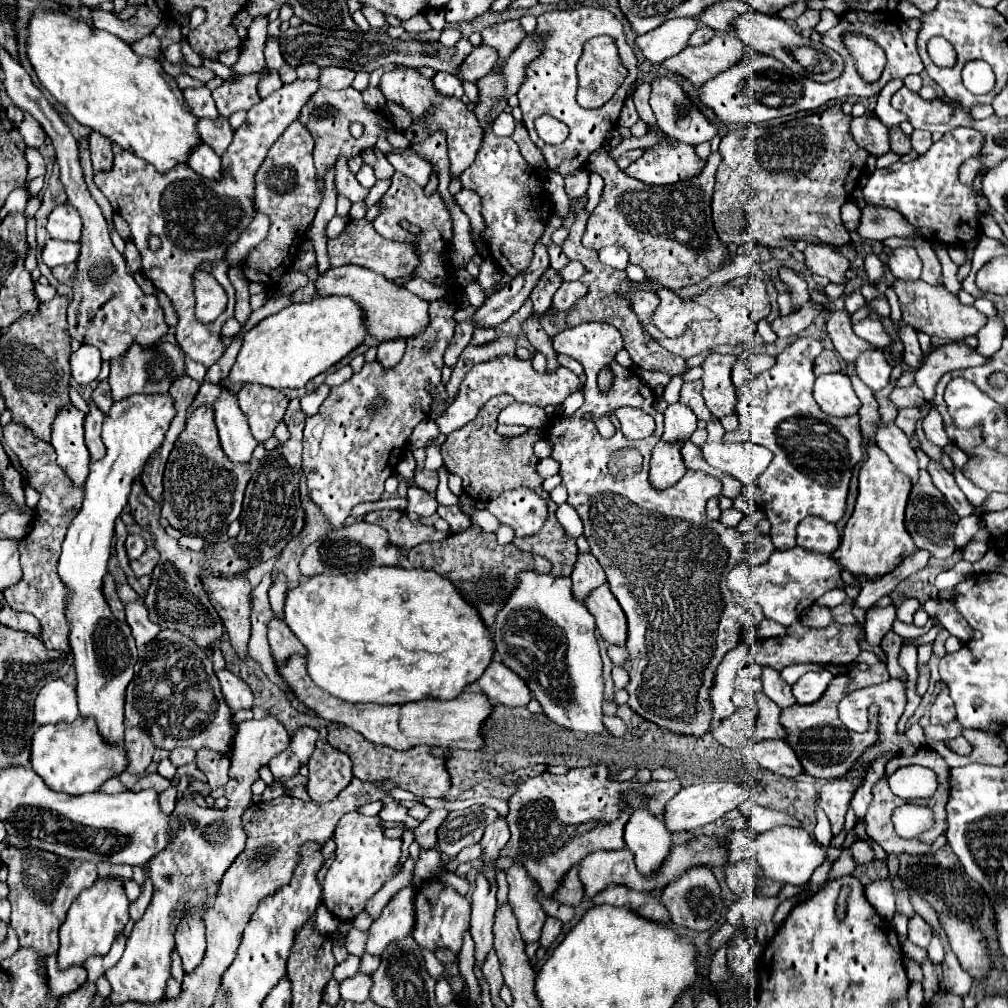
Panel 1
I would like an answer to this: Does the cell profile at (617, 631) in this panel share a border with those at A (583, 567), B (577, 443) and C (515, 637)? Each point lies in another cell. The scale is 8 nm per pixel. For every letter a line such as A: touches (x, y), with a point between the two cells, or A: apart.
A: touches (593, 589)
B: touches (621, 609)
C: touches (589, 613)

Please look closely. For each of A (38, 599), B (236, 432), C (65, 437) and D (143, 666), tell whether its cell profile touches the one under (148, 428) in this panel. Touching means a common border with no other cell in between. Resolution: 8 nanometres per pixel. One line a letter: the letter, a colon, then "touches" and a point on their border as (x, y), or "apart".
A: touches (59, 576)
B: apart
C: touches (87, 476)
D: touches (127, 686)

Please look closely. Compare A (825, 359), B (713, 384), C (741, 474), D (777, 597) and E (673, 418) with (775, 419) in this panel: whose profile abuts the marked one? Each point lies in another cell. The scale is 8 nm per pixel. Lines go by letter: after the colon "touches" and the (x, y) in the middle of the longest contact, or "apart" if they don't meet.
A: touches (814, 361)
B: touches (736, 401)
C: touches (753, 443)
D: touches (787, 548)
E: apart

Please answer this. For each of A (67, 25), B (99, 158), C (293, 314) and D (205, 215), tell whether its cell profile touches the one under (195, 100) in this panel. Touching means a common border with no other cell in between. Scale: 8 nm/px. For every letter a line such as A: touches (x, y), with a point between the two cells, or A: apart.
A: touches (189, 106)
B: apart
C: apart
D: apart

